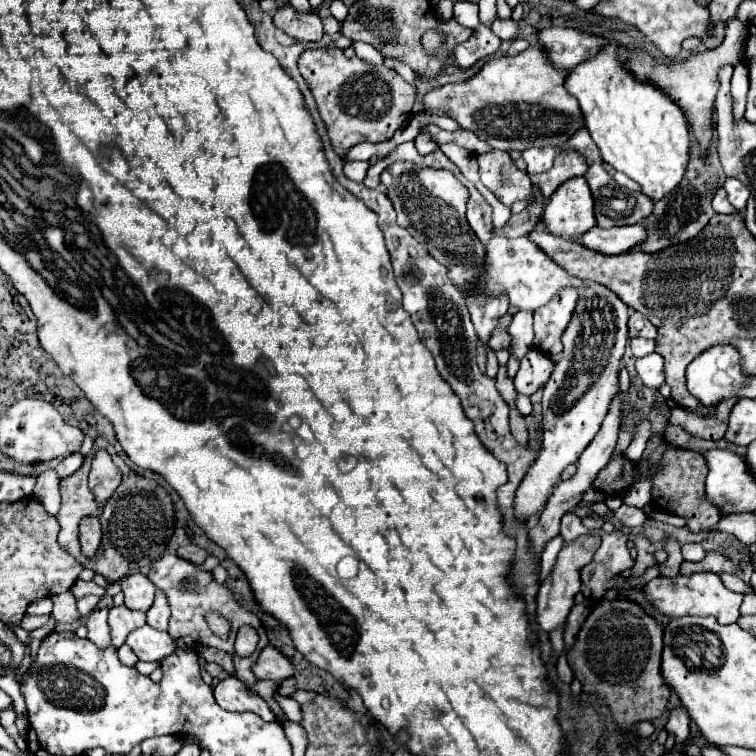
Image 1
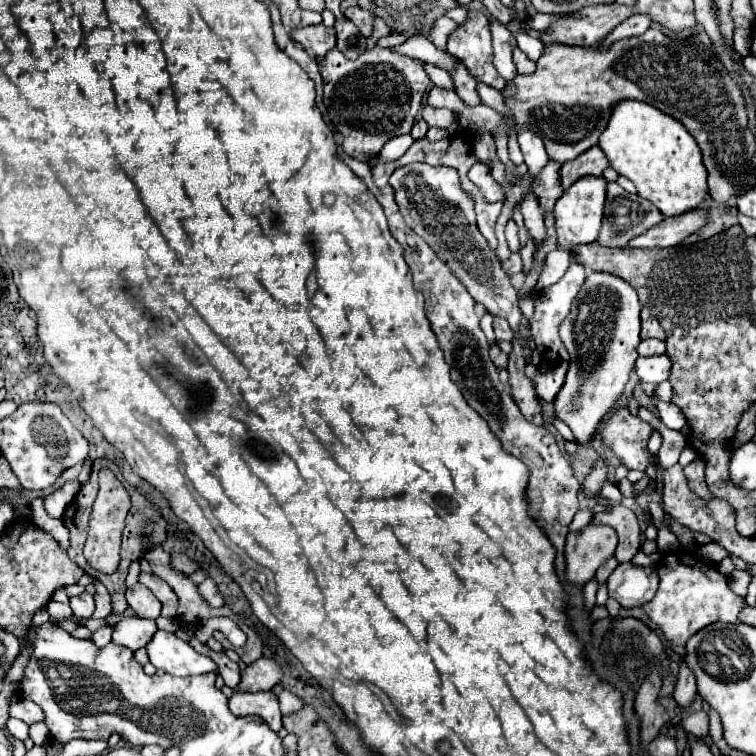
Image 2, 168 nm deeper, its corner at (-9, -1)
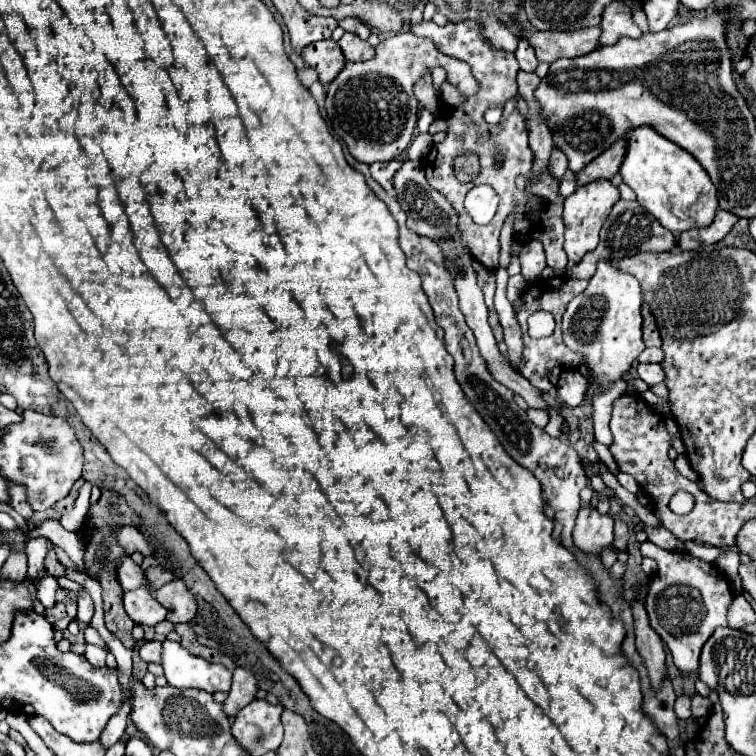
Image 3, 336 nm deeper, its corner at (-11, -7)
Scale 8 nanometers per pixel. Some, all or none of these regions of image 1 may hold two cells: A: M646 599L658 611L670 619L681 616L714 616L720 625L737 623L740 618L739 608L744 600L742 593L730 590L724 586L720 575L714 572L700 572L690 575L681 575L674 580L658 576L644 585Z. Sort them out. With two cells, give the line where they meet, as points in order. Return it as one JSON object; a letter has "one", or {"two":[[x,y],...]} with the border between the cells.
{"A":"one"}

